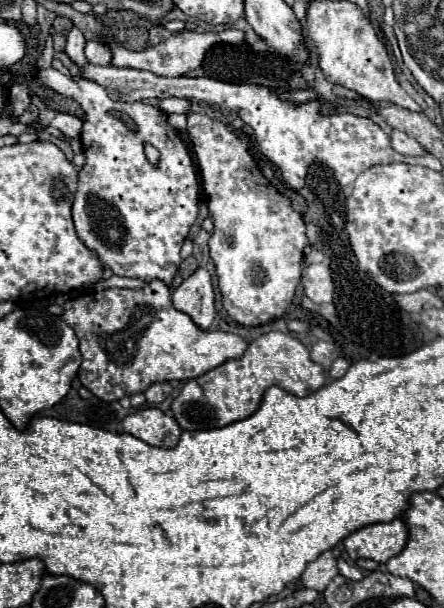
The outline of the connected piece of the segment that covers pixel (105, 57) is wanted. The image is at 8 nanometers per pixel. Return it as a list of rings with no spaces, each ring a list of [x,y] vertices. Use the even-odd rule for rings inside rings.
[[[88,41],[86,43],[86,59],[94,65],[108,65],[110,63],[110,49],[108,45],[102,45],[100,41]]]

